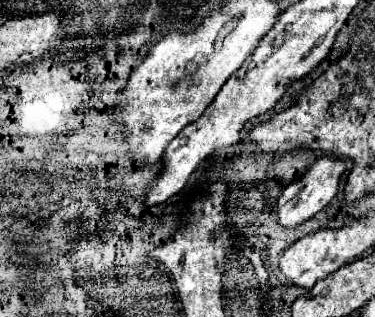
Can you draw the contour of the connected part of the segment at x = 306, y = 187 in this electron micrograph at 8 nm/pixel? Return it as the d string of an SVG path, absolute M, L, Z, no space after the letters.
M322 156L310 168L306 168L304 172L300 172L298 178L284 188L282 196L276 202L278 224L282 228L296 228L298 224L302 224L308 218L312 218L316 212L320 212L324 206L328 206L328 202L338 192L338 180L340 180L340 176L342 176L344 170L346 170L346 164L342 160L334 160L334 158Z

